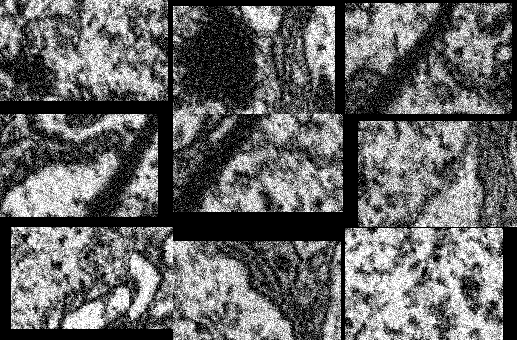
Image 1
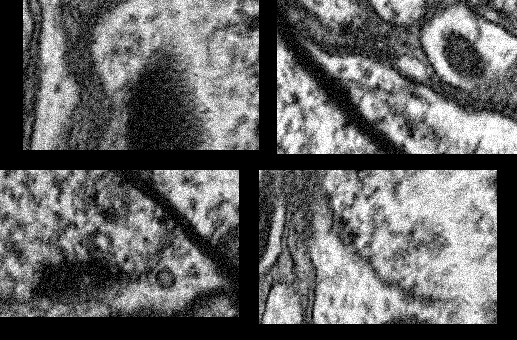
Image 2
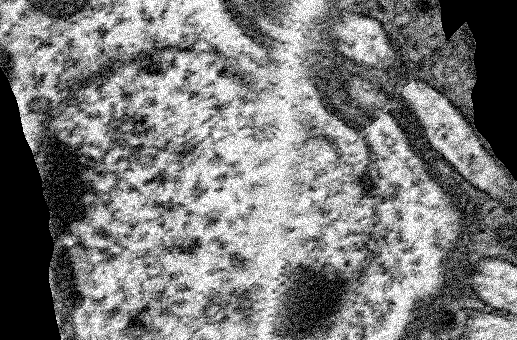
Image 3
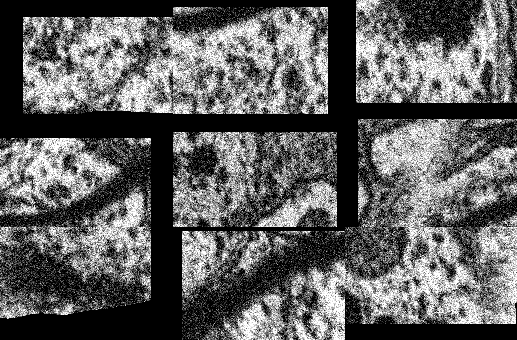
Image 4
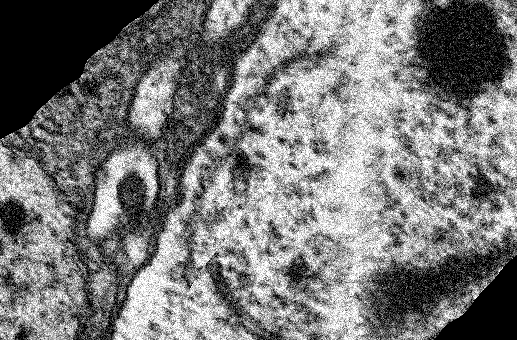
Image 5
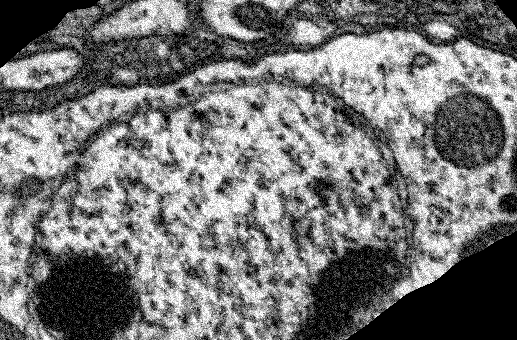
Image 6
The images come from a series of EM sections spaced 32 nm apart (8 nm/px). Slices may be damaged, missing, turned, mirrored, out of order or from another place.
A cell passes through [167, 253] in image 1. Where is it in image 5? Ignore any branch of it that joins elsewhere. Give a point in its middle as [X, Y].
[151, 111]

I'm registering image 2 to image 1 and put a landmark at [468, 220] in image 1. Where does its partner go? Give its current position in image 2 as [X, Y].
[329, 278]

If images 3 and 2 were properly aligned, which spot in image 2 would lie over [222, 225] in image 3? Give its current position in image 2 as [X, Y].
[298, 140]

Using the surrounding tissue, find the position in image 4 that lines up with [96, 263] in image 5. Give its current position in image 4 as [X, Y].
[260, 243]

